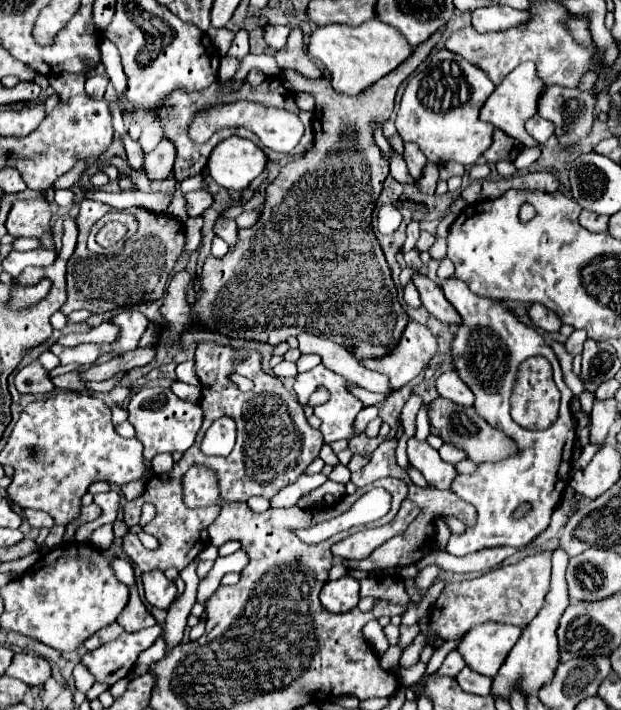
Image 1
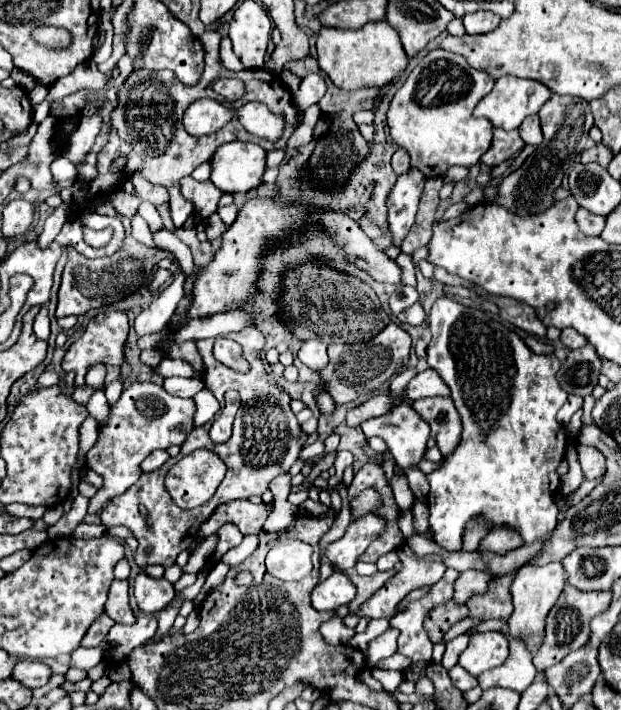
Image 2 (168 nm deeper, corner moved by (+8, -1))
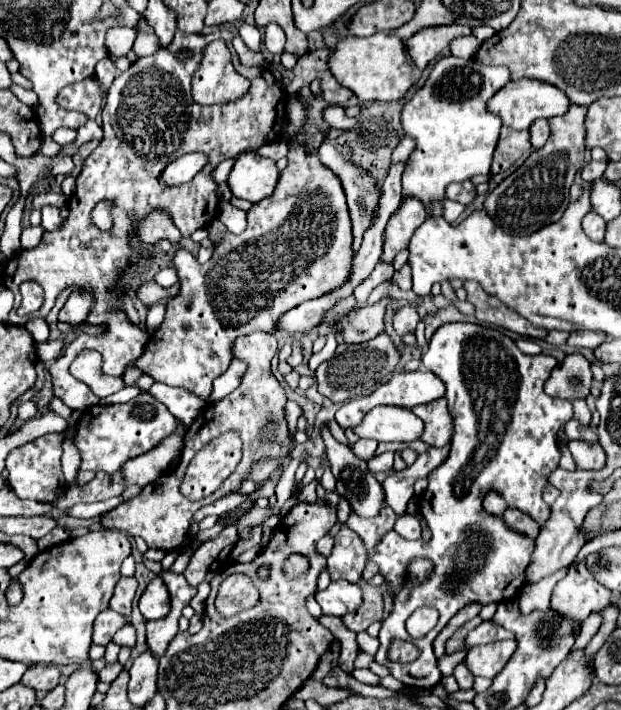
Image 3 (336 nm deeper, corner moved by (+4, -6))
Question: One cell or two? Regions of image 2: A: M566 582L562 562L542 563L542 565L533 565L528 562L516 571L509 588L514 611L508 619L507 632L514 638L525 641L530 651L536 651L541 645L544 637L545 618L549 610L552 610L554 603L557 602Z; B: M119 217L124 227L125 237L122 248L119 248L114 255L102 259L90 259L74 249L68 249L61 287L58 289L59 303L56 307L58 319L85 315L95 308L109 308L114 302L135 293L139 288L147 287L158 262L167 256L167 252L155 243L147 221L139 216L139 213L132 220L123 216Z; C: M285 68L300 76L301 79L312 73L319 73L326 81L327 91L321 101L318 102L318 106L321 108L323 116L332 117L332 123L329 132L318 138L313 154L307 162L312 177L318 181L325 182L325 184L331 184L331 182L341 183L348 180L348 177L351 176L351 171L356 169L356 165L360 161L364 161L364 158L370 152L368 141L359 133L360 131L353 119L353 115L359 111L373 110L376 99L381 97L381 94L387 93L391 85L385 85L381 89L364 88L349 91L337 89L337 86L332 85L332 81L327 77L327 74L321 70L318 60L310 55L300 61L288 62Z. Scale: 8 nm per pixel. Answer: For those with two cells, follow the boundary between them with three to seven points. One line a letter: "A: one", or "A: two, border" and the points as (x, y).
A: one
B: two, border (131, 220), (131, 234), (139, 242), (159, 249)
C: one

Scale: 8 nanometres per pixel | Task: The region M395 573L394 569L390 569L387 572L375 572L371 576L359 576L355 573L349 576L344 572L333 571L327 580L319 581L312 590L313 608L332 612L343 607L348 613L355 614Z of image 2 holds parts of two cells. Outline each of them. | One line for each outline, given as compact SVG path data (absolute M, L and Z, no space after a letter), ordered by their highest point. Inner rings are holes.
M390 569L387 570L387 572L375 572L375 574L371 574L371 576L359 576L355 573L351 574L350 579L353 581L357 593L353 601L347 605L346 611L355 614L355 612L361 608L362 604L367 602L377 590L380 590L385 582L395 575L395 573L396 571L394 569Z
M333 571L331 576L315 585L311 593L313 608L317 611L332 612L339 607L347 608L357 593L349 574Z

